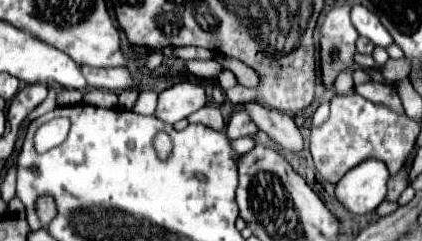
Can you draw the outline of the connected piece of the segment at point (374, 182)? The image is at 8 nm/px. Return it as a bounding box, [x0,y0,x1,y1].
[336,158,388,214]

